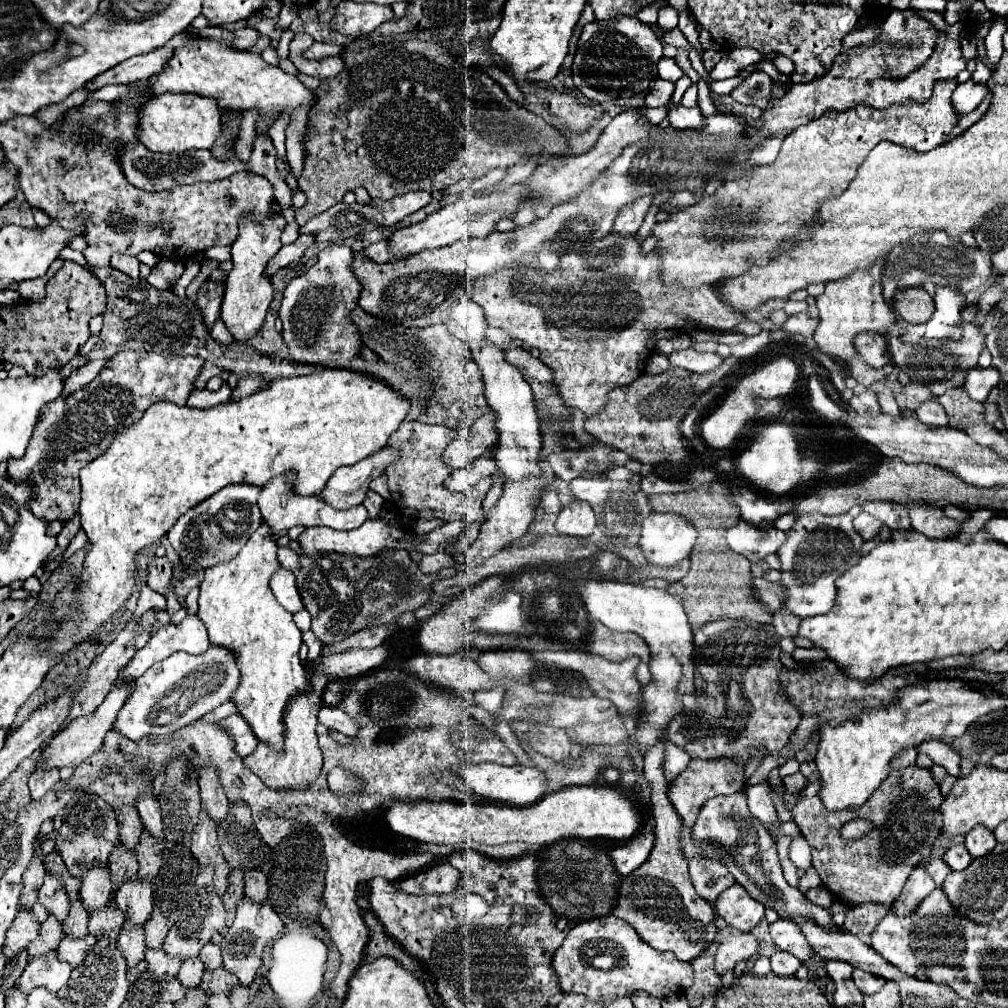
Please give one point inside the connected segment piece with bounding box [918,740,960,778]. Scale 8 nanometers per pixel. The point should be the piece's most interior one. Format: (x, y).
(942, 754)

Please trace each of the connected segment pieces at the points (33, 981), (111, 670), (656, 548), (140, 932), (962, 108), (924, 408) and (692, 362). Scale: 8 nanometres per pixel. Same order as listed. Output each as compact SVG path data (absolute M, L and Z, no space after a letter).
M52 950L52 954L42 954L28 962L26 970L18 980L18 986L26 994L40 984L46 986L50 992L58 992L68 982L70 974L72 966L68 966L68 962L60 962L56 958L56 950Z
M148 610L146 614L142 614L140 618L132 616L124 628L118 632L116 640L112 644L106 646L106 650L96 658L96 662L90 666L90 672L88 672L88 682L84 684L84 688L76 694L74 698L74 704L70 708L70 718L80 718L80 716L86 716L90 712L94 712L100 702L106 698L106 694L110 692L110 688L116 684L116 674L120 674L120 670L132 660L132 654L136 654L136 650L140 650L142 646L146 646L146 642L150 640L150 630L152 626L156 624L156 612L154 610Z
M652 512L642 522L640 546L648 562L658 566L676 566L688 558L698 538L690 518L674 512Z
M124 922L118 936L118 948L126 956L128 968L134 968L140 960L144 960L144 926L128 926L128 922Z
M972 80L964 82L964 84L958 84L958 88L954 90L954 96L952 96L952 102L954 102L954 108L958 114L968 114L972 110L978 108L978 104L988 96L988 86L986 84L976 84Z
M936 396L928 398L928 402L922 402L916 408L916 416L926 426L948 426L948 414L944 414L944 408L940 402L936 402Z
M692 348L672 352L668 358L670 358L670 364L672 366L680 366L680 368L686 368L686 370L692 370L692 372L698 372L698 374L716 370L724 362L724 358L718 356L718 354L696 352Z

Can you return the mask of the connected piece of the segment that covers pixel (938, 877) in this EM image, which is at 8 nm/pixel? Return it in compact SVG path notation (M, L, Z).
M932 858L926 862L924 866L928 870L928 874L934 878L934 882L940 886L944 882L944 878L950 874L950 866L942 860L942 858Z

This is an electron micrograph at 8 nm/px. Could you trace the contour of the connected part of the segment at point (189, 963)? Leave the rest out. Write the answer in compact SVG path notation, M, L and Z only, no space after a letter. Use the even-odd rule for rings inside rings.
M188 958L188 960L182 962L182 968L178 972L178 980L186 988L198 986L200 978L202 978L202 972L204 972L204 964L200 962L200 958Z

